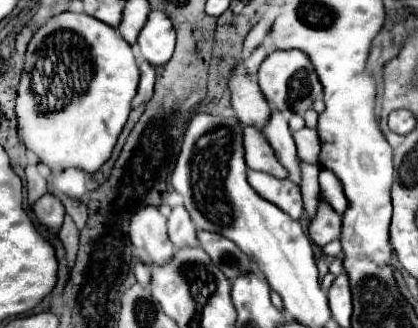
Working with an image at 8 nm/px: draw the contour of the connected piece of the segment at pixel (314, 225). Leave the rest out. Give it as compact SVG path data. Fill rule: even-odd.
M320 201L318 213L314 217L314 221L310 223L310 239L324 247L326 243L340 239L340 227L342 227L342 215L338 215L336 211L332 211L328 207L328 203Z

